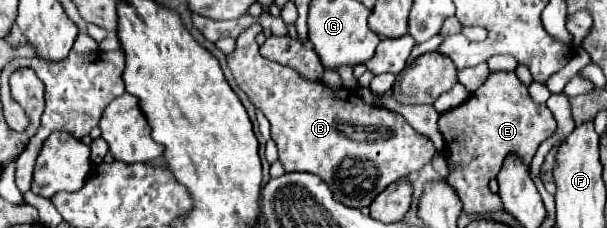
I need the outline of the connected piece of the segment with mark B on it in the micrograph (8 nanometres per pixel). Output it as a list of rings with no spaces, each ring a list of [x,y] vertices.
[[[255,23],[253,27],[245,29],[237,37],[235,51],[227,57],[229,69],[239,83],[239,87],[247,93],[251,103],[259,107],[265,117],[271,123],[271,139],[279,147],[279,159],[285,167],[285,171],[305,171],[319,175],[327,187],[333,191],[333,197],[347,205],[347,207],[369,207],[373,199],[393,181],[399,181],[407,177],[413,171],[419,171],[425,167],[433,155],[437,153],[433,141],[427,135],[421,135],[415,131],[403,115],[393,113],[383,107],[367,105],[355,91],[347,91],[345,87],[339,91],[331,91],[321,81],[305,81],[295,69],[289,69],[287,65],[267,61],[261,57],[257,47],[257,33],[261,33],[261,25]]]

